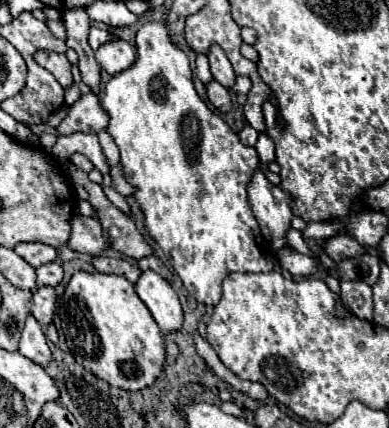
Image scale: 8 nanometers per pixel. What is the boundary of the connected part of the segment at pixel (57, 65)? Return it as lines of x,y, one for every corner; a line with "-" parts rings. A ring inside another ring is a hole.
35,52
33,58
35,58
35,62
39,66
43,66
45,70
49,70
63,88
71,86
71,82
73,82
73,78
71,78
71,64
69,64
69,60
63,54

